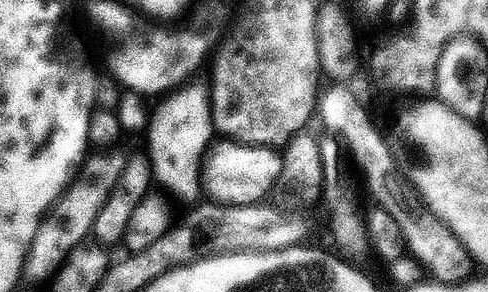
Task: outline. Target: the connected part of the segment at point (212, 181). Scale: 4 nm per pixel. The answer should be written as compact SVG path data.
M228 138L214 143L209 148L203 164L203 188L210 192L218 204L247 206L270 199L269 195L281 183L283 174L282 153L276 148L256 148L253 144L243 144Z

